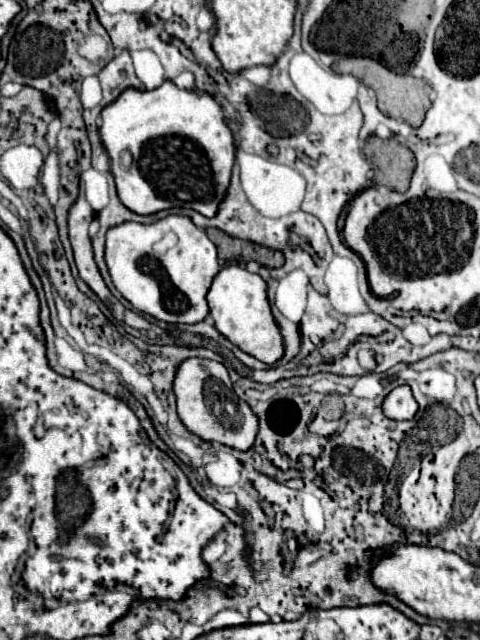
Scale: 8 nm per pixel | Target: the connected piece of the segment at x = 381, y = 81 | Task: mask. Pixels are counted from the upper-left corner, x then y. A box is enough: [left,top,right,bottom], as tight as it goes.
[331,55,431,127]

